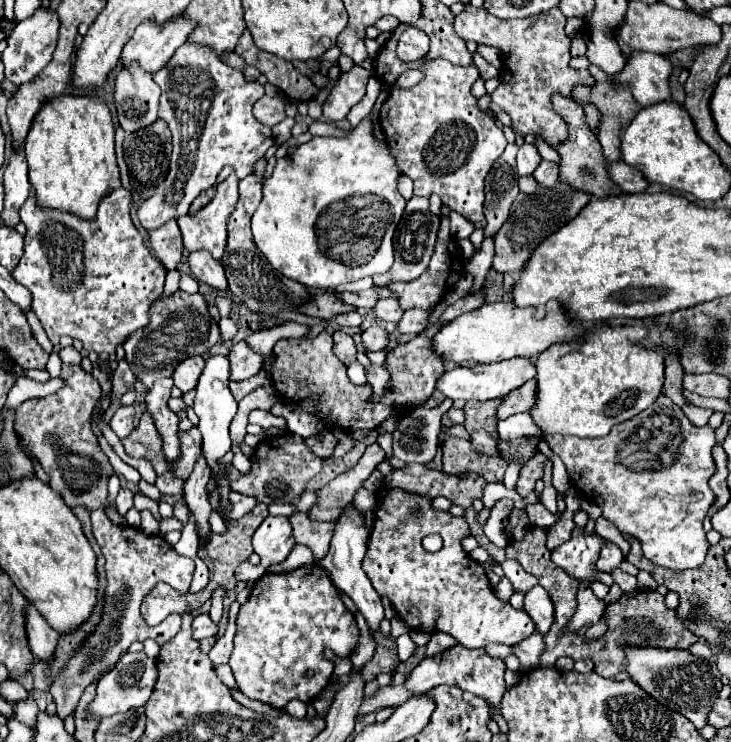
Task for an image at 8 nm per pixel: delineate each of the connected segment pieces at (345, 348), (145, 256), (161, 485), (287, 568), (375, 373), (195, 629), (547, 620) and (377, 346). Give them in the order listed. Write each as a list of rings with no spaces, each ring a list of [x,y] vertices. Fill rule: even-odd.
[[[338,330],[332,336],[334,336],[334,352],[336,352],[336,356],[346,366],[350,366],[352,362],[356,362],[356,344],[354,344],[352,336],[348,332],[344,332],[344,330]]]
[[[118,188],[102,200],[94,220],[76,220],[76,216],[66,212],[42,212],[36,208],[34,196],[20,208],[20,220],[28,232],[24,236],[24,256],[12,270],[12,276],[32,292],[32,312],[42,322],[54,346],[60,344],[62,336],[70,336],[80,340],[84,350],[110,356],[130,332],[148,324],[148,308],[162,296],[166,270],[144,246],[140,232],[132,224],[130,202],[130,192]]]
[[[164,474],[156,480],[156,488],[162,492],[162,494],[184,494],[184,484],[174,478],[172,474]]]
[[[296,544],[292,548],[292,552],[288,554],[288,558],[278,564],[278,566],[270,566],[266,572],[268,574],[284,574],[284,572],[292,572],[294,568],[300,568],[300,566],[308,566],[308,564],[314,564],[314,554],[308,546],[304,544]]]
[[[372,363],[365,368],[368,383],[373,389],[372,402],[378,402],[386,394],[386,384],[390,380],[390,372],[386,368],[380,368],[379,365]]]
[[[202,612],[202,614],[198,614],[196,618],[194,618],[194,622],[192,622],[192,636],[194,636],[194,640],[204,640],[204,638],[208,638],[208,636],[214,636],[218,632],[218,626],[210,620],[210,616],[206,614],[206,612]]]
[[[534,586],[526,592],[524,612],[534,620],[536,630],[540,634],[546,634],[554,622],[554,606],[548,592],[542,586]]]
[[[372,326],[368,330],[362,332],[362,348],[366,352],[374,352],[374,350],[384,350],[388,344],[388,336],[382,328],[378,326]]]

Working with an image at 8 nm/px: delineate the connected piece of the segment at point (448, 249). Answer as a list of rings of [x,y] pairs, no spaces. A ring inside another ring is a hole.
[[[444,204],[442,206],[442,216],[440,216],[440,230],[438,230],[438,242],[434,248],[434,256],[430,260],[430,268],[414,282],[410,284],[388,284],[388,290],[398,298],[400,306],[404,310],[408,308],[422,308],[422,310],[432,310],[446,292],[452,290],[452,286],[462,278],[464,274],[464,258],[460,254],[460,248],[456,242],[452,242],[450,234],[450,208]]]

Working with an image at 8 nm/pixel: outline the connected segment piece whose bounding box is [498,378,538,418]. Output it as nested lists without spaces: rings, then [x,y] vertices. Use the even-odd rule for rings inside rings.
[[[532,378],[526,384],[522,384],[522,388],[514,390],[514,392],[510,392],[510,396],[506,396],[506,400],[502,402],[502,406],[498,410],[498,418],[508,418],[518,412],[530,412],[536,404],[536,396],[538,396],[536,378]]]

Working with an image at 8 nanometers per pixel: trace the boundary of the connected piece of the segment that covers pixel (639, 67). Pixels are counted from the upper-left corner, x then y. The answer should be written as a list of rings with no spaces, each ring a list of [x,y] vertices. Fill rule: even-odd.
[[[634,52],[625,68],[613,76],[608,76],[593,65],[588,69],[597,82],[616,80],[632,86],[632,94],[640,102],[640,106],[652,106],[658,102],[672,100],[670,74],[674,66],[664,56]]]

